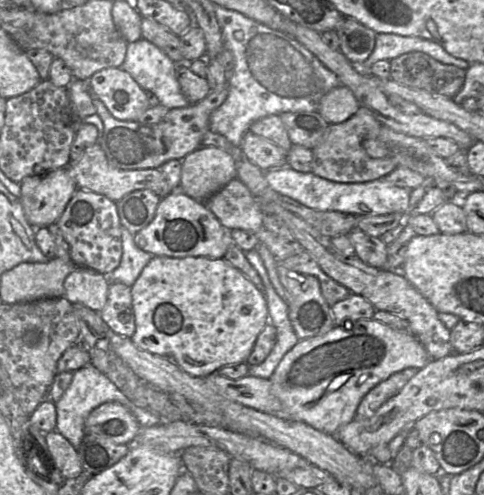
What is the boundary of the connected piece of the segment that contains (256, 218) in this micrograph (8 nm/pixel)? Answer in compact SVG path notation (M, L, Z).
M237 178L209 197L204 204L230 230L241 229L256 234L263 228L264 213L249 189Z

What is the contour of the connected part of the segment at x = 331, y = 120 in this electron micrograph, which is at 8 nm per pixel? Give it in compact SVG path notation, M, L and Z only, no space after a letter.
M340 84L323 96L317 111L329 124L338 124L353 116L359 108L352 91Z

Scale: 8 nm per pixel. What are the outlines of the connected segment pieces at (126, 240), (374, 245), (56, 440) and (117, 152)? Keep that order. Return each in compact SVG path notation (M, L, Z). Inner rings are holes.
M122 226L122 257L119 266L107 276L109 283L120 282L132 286L142 270L155 257L145 252L134 243L134 235Z
M353 229L347 236L355 249L356 257L371 267L384 269L387 245L379 237L372 237L359 229Z
M56 430L45 433L45 440L52 465L65 479L75 478L82 471L82 464L76 448Z
M228 83L217 86L203 100L184 108L169 110L156 124L141 125L136 121L121 121L114 118L105 105L91 93L96 114L104 125L103 133L97 143L104 151L109 164L121 170L160 168L169 160L183 160L188 154L201 147L204 134L210 131L211 113L223 104L228 94Z

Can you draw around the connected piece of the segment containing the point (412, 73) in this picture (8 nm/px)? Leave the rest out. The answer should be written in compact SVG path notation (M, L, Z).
M423 52L402 54L390 62L390 79L414 89L453 98L463 87L466 70L443 64Z

